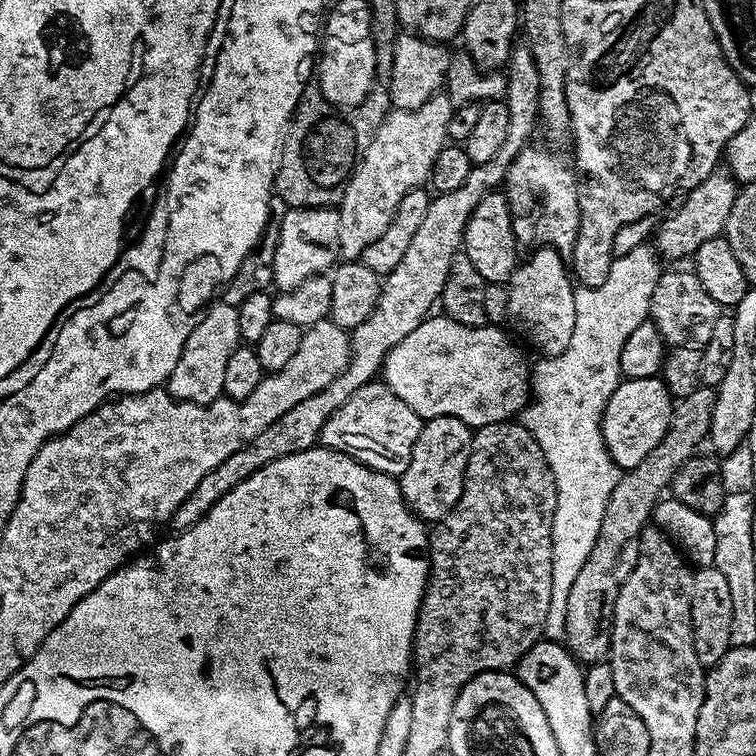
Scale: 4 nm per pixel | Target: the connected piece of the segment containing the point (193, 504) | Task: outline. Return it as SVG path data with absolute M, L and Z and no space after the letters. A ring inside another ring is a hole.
M518 44L513 47L504 77L504 101L510 119L501 149L488 162L473 165L469 177L457 189L450 190L447 194L437 193L429 201L426 215L422 218L413 241L409 243L409 249L402 254L401 261L381 283L374 314L370 314L360 326L351 329L346 370L322 390L318 390L318 394L310 394L310 398L305 398L302 402L298 402L298 406L286 410L286 414L282 414L278 422L270 422L270 426L266 426L266 430L262 430L258 438L242 446L242 450L230 454L230 458L226 458L222 466L214 466L214 470L210 470L210 474L206 474L206 478L202 478L202 482L198 482L198 486L190 490L186 502L182 502L178 510L174 510L170 521L173 533L182 533L198 523L214 506L214 502L230 494L230 490L234 490L238 482L250 478L250 474L262 470L262 466L278 458L286 458L295 452L317 447L322 430L330 417L345 404L355 390L360 390L363 385L371 383L377 377L383 369L388 352L398 342L402 342L402 339L416 329L435 309L433 306L439 303L443 294L452 258L463 247L465 226L468 225L470 214L488 191L495 191L503 185L509 166L520 151L529 145L530 136L538 126L540 83L537 64L528 45Z

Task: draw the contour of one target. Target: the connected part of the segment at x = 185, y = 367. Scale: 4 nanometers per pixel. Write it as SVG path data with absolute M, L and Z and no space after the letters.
M222 302L213 303L201 315L194 330L190 330L190 338L186 338L182 355L178 357L174 370L170 370L166 381L166 390L175 400L185 400L191 404L213 404L224 396L222 382L226 375L226 365L230 362L230 354L234 354L234 350L242 344L236 309Z

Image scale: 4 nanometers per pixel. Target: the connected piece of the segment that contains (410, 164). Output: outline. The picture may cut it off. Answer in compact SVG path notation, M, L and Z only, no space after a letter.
M441 90L426 102L422 102L422 106L418 106L418 110L389 111L389 116L377 126L372 141L365 148L363 145L356 161L356 167L353 168L352 175L348 177L344 196L338 205L340 213L338 246L341 257L345 261L359 261L362 250L366 250L366 246L378 242L378 238L382 238L382 234L386 234L386 226L390 226L402 198L406 198L406 194L410 194L410 190L423 188L429 183L434 158L438 158L438 154L449 143L448 122L452 109L450 98L444 90Z

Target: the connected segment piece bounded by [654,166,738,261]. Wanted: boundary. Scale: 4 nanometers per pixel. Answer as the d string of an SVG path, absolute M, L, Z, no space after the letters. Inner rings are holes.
M717 166L706 180L685 195L688 197L661 224L659 221L654 232L655 251L665 261L666 259L680 260L683 256L695 257L698 246L702 246L702 242L710 242L710 238L723 233L726 222L730 218L730 210L736 201L737 191L736 177L728 171L727 167Z

